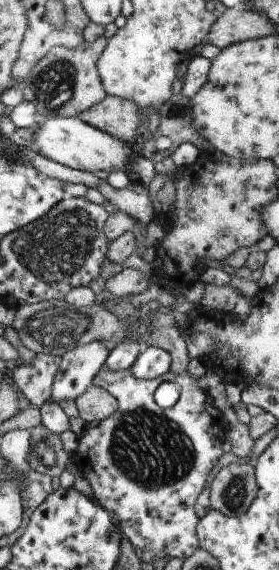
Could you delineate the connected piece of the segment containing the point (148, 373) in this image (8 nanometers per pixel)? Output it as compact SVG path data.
M146 346L131 368L139 379L155 379L172 371L173 356L164 347Z

